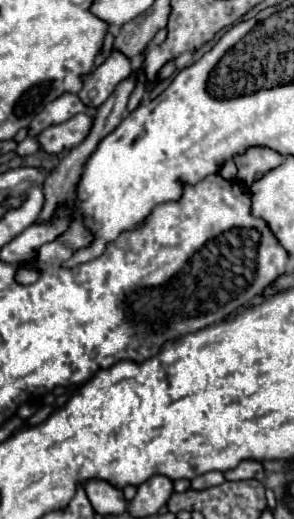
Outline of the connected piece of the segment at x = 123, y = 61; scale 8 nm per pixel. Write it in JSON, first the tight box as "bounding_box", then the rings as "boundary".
{"bounding_box":[77,50,131,108],"boundary":[[[113,50],[103,66],[97,66],[89,76],[83,76],[83,88],[77,94],[89,108],[99,108],[115,90],[115,86],[131,74],[131,60]]]}

